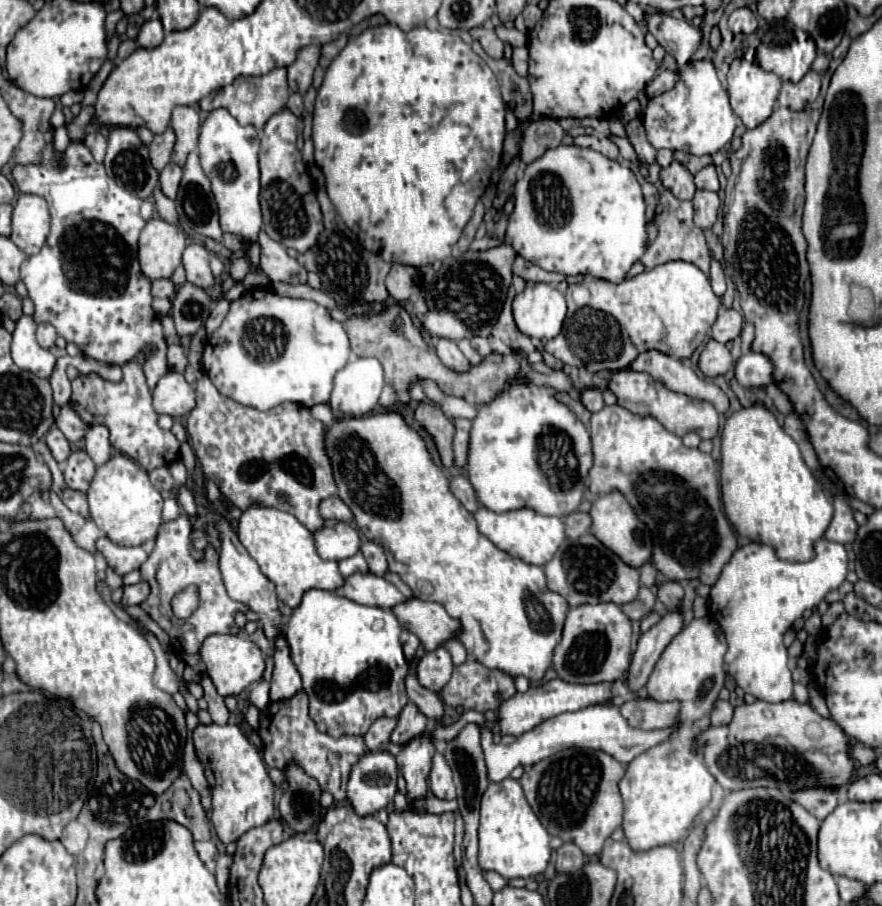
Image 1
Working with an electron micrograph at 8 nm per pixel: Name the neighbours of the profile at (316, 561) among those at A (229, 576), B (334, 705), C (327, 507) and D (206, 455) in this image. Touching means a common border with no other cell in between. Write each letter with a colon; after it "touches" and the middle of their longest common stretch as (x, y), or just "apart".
A: touches (259, 567)
B: touches (308, 590)
C: apart
D: touches (281, 510)

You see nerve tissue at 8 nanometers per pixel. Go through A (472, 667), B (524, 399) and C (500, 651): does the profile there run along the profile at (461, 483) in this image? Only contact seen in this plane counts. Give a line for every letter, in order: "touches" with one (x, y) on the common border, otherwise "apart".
A: apart
B: touches (473, 489)
C: touches (458, 498)

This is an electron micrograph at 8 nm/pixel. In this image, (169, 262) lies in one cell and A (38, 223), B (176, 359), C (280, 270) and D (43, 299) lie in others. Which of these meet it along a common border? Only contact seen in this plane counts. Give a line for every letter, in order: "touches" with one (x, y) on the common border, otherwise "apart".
A: apart
B: apart
C: apart
D: touches (137, 256)

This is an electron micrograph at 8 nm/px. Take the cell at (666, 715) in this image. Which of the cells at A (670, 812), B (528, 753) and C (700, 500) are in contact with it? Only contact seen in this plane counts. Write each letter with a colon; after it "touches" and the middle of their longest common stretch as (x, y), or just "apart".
A: touches (666, 701)
B: touches (639, 727)
C: apart

